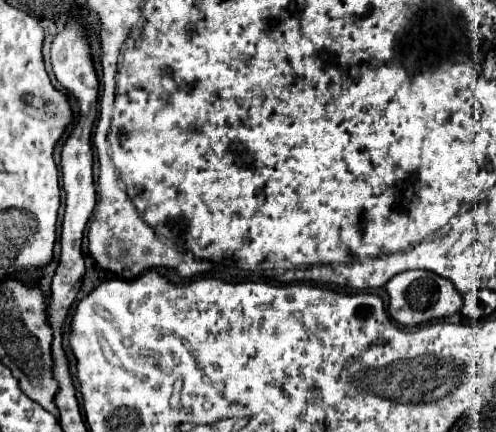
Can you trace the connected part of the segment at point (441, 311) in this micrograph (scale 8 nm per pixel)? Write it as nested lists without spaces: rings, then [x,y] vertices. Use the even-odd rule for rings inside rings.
[[[403,271],[395,275],[385,287],[389,293],[389,313],[401,325],[417,325],[429,319],[451,317],[463,305],[463,297],[455,285],[433,271]]]

